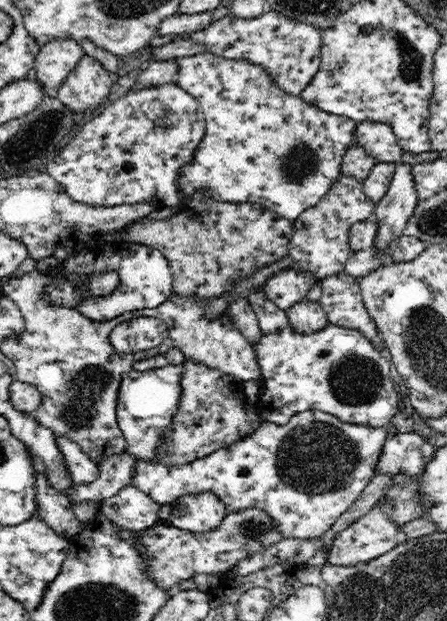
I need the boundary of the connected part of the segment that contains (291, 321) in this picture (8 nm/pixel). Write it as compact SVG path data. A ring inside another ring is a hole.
M301 300L289 308L287 311L288 324L295 331L307 333L317 331L321 327L327 326L328 318L322 304L319 302Z

